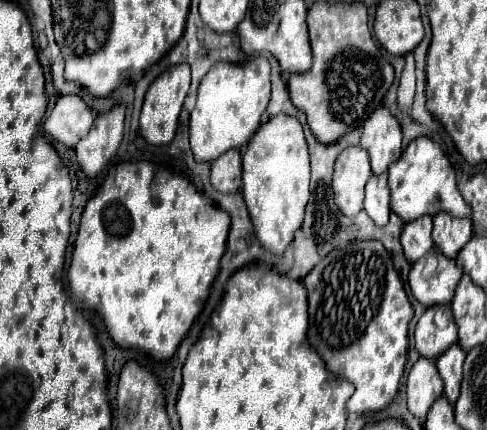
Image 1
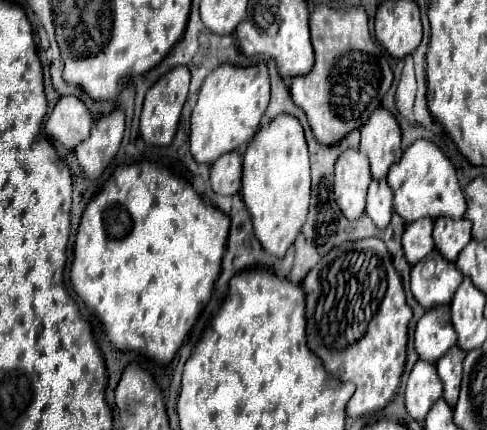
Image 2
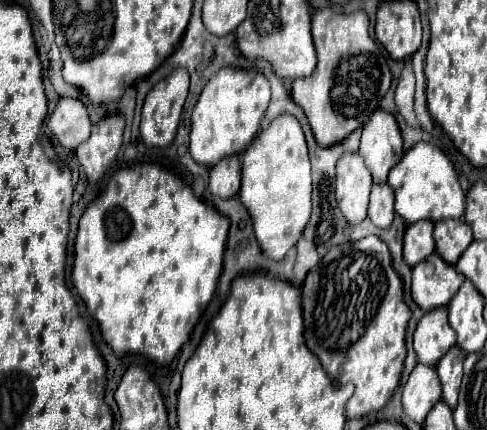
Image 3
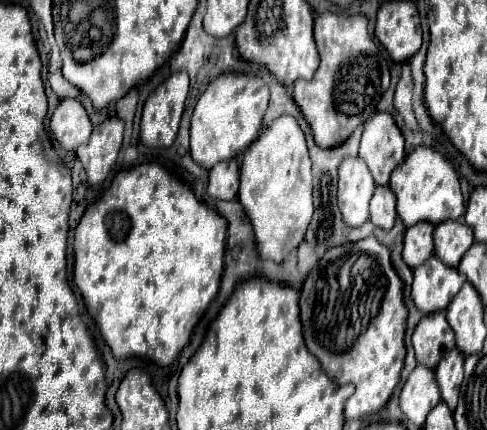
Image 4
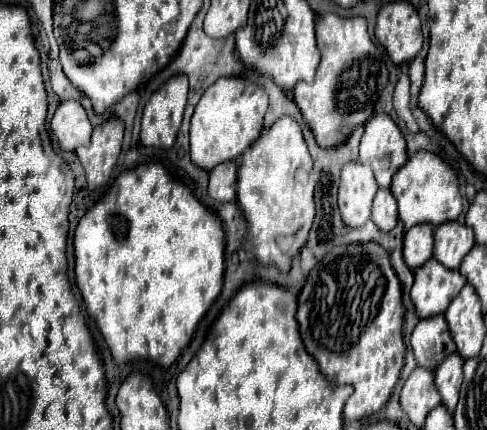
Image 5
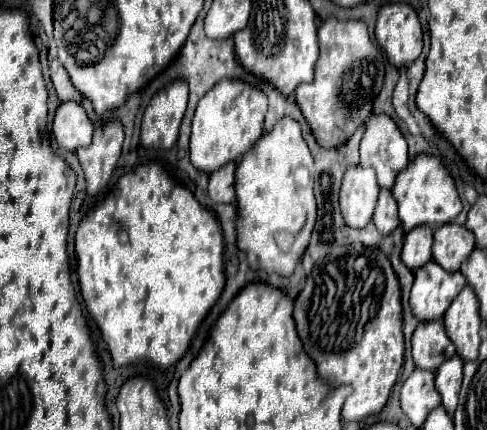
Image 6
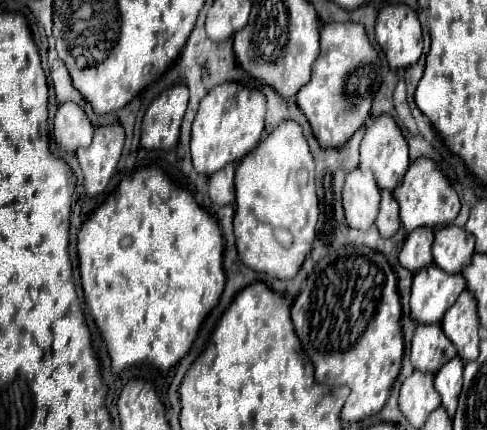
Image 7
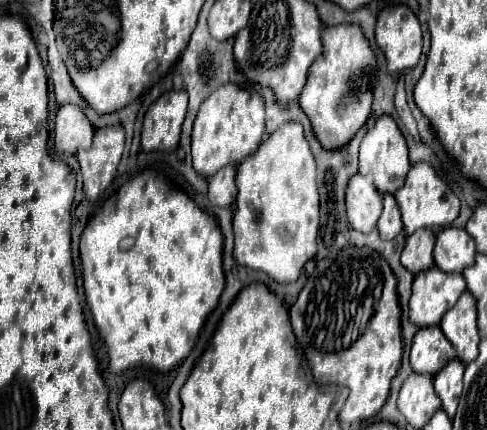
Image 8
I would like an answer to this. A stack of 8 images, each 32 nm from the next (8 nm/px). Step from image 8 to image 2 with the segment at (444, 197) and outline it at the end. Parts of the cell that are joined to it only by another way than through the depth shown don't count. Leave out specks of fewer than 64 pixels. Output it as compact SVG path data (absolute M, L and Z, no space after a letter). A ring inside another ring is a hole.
M416 140L404 150L400 162L392 164L388 170L388 186L394 194L394 212L400 214L406 222L414 222L424 216L466 216L466 200L458 186L456 170L452 162L442 154L442 150L430 140Z

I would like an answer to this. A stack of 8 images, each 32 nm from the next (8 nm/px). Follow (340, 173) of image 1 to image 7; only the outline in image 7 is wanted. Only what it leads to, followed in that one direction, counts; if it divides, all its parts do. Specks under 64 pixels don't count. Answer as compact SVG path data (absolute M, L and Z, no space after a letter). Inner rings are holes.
M354 168L346 174L342 188L344 216L350 228L368 230L374 224L380 204L380 188L372 172Z

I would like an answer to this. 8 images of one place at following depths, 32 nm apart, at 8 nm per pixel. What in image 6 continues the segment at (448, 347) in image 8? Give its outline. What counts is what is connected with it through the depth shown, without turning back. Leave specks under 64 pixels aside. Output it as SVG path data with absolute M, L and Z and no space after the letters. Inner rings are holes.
M442 318L420 322L412 334L412 358L418 368L434 372L448 356L454 356L456 348L446 334Z

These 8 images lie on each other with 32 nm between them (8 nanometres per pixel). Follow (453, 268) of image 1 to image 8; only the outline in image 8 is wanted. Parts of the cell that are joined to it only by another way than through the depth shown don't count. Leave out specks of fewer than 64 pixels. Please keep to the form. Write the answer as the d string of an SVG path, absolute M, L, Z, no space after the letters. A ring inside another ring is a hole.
M432 266L414 276L410 296L410 322L416 326L440 324L446 310L450 310L460 294L466 290L462 274L448 274Z

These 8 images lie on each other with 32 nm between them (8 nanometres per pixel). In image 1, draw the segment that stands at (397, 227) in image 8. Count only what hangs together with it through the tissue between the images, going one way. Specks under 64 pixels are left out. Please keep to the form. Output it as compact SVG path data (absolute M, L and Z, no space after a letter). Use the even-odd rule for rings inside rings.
M386 172L384 174L372 174L366 182L366 198L364 198L364 210L368 216L378 224L384 226L388 222L390 214L390 192L386 186Z

